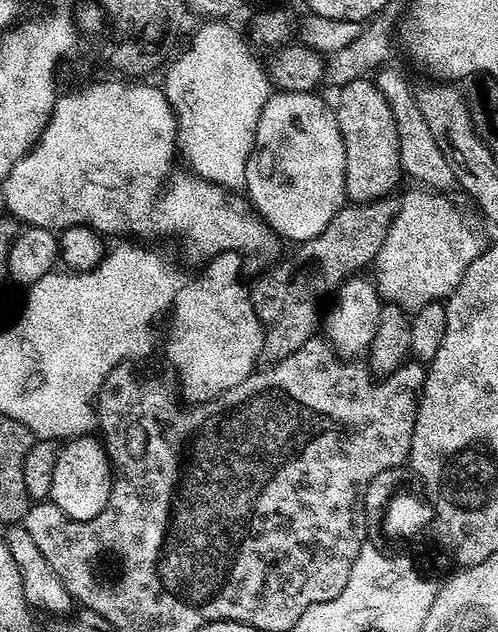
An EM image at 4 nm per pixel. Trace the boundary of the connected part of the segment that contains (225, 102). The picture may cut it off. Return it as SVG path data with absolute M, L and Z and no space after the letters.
M210 19L202 23L195 31L190 46L178 58L173 58L174 66L172 61L165 70L167 73L164 92L168 103L174 108L174 119L178 122L176 145L181 156L183 153L187 163L191 165L187 166L204 181L238 191L246 183L246 160L250 158L254 146L260 111L264 111L264 103L268 103L272 96L272 82L264 72L263 66L261 69L257 59L250 54L251 46L247 38L243 34L242 38L236 30L229 29L226 24L222 19Z

